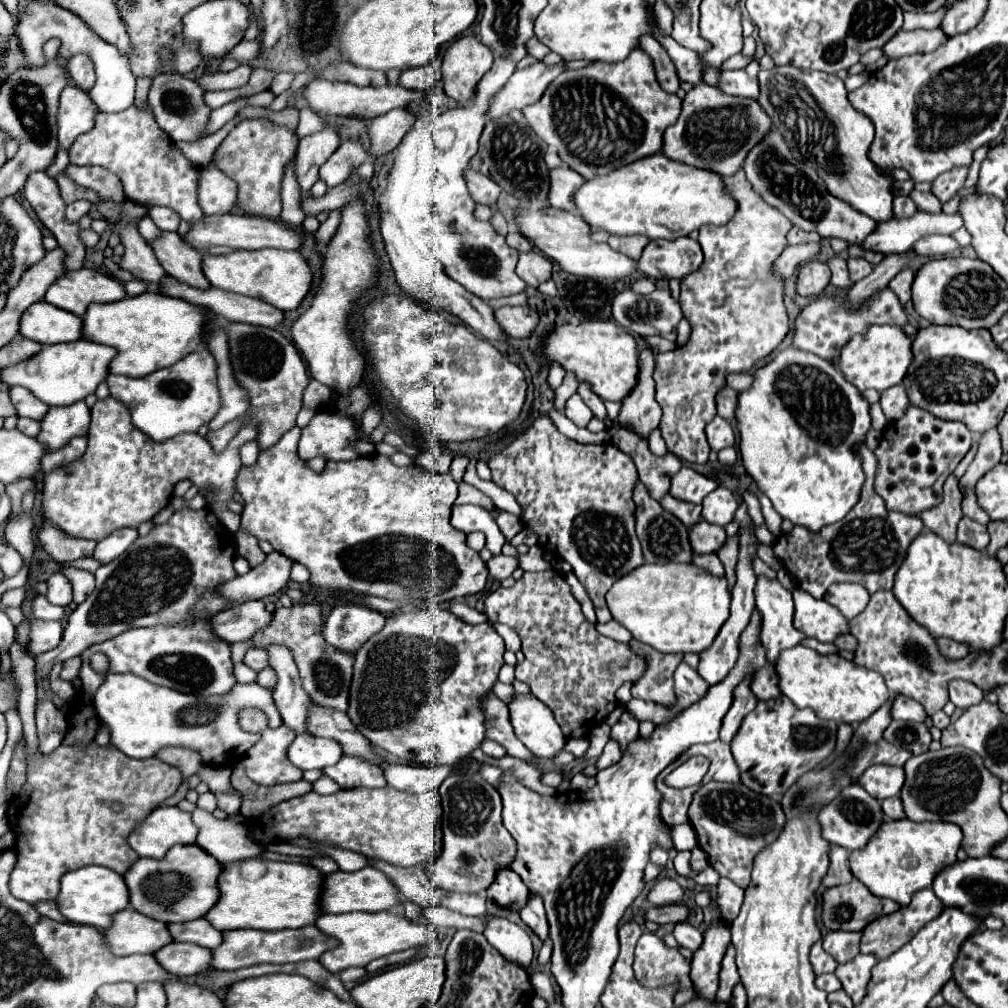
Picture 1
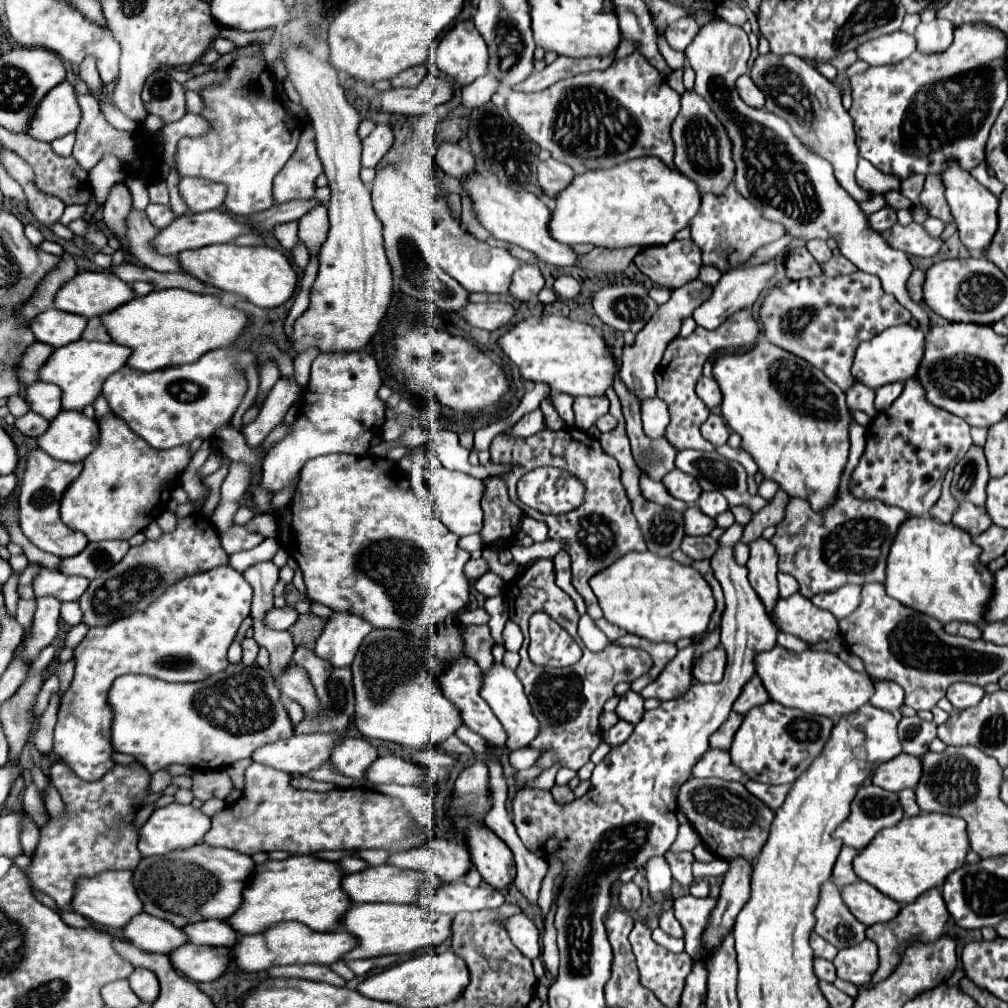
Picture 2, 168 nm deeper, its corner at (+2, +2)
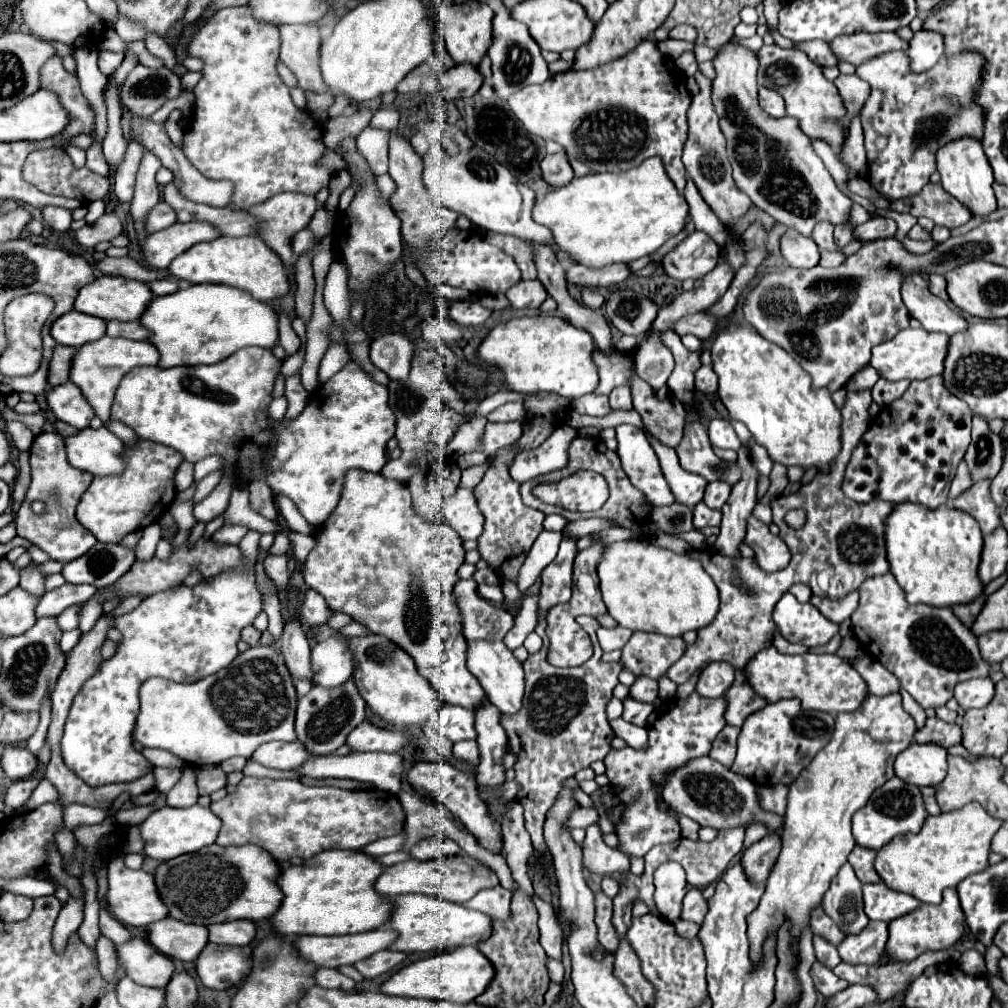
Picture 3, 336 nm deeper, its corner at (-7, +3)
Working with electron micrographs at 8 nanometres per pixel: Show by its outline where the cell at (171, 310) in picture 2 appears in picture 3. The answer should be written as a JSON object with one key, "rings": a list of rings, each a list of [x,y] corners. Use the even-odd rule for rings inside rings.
{"rings":[[[198,283],[198,285],[190,285],[186,289],[180,289],[172,295],[164,295],[164,297],[156,297],[150,303],[150,309],[146,309],[146,315],[142,315],[142,321],[146,325],[146,329],[152,331],[150,341],[158,347],[160,351],[160,367],[170,369],[176,365],[210,365],[210,363],[218,363],[224,361],[226,357],[230,357],[232,353],[236,353],[242,347],[264,347],[264,349],[272,349],[278,343],[278,315],[274,313],[274,309],[268,303],[256,301],[250,293],[246,293],[244,289],[232,287],[232,285],[224,285],[224,283]]]}

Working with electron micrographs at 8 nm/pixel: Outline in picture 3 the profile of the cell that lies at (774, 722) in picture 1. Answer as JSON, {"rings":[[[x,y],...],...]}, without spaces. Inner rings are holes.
{"rings":[[[780,699],[752,713],[738,735],[738,755],[732,771],[758,785],[790,785],[814,755],[830,741],[834,717],[822,711],[804,711],[798,699]]]}

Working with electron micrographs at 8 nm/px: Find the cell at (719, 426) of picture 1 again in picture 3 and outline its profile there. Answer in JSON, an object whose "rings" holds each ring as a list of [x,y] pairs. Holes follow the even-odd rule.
{"rings":[[[716,417],[710,421],[710,443],[714,447],[720,447],[720,449],[740,449],[740,439],[736,437],[732,425],[722,419],[722,417]]]}

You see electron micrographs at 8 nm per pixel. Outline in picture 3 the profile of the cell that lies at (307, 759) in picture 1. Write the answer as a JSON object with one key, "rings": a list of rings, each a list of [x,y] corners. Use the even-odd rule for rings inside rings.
{"rings":[[[268,741],[268,743],[260,745],[250,759],[264,767],[270,767],[270,769],[296,769],[308,757],[312,757],[312,755],[306,753],[306,749],[302,749],[302,745],[298,745],[298,741],[292,741],[292,743]]]}

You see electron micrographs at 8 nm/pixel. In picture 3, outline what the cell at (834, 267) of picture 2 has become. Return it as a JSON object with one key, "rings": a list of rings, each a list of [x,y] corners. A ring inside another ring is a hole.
{"rings":[[[820,251],[820,265],[822,267],[838,267],[846,257],[838,251]]]}

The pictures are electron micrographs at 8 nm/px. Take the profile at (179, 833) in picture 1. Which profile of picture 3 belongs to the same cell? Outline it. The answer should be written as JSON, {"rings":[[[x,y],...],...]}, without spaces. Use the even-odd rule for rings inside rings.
{"rings":[[[192,805],[192,807],[184,807],[184,809],[176,809],[176,807],[162,807],[150,813],[150,817],[146,821],[142,821],[138,825],[140,835],[144,839],[144,855],[156,861],[170,861],[178,855],[184,853],[194,853],[206,845],[212,845],[218,837],[222,821],[210,811],[210,807],[202,807],[202,805]]]}

